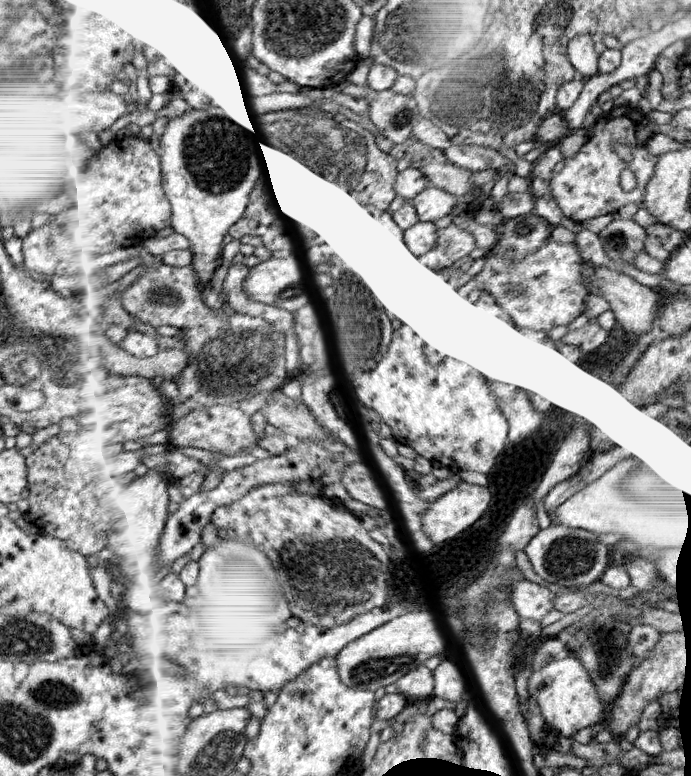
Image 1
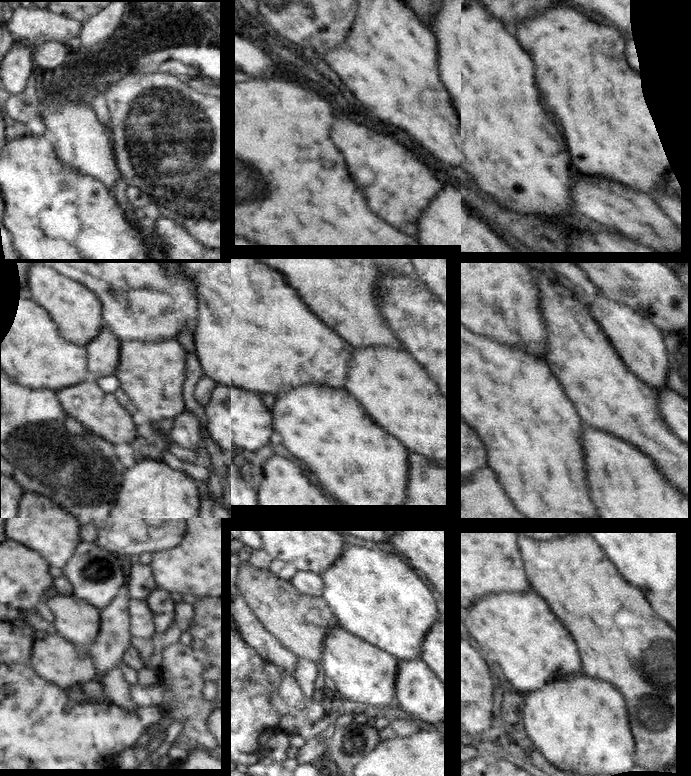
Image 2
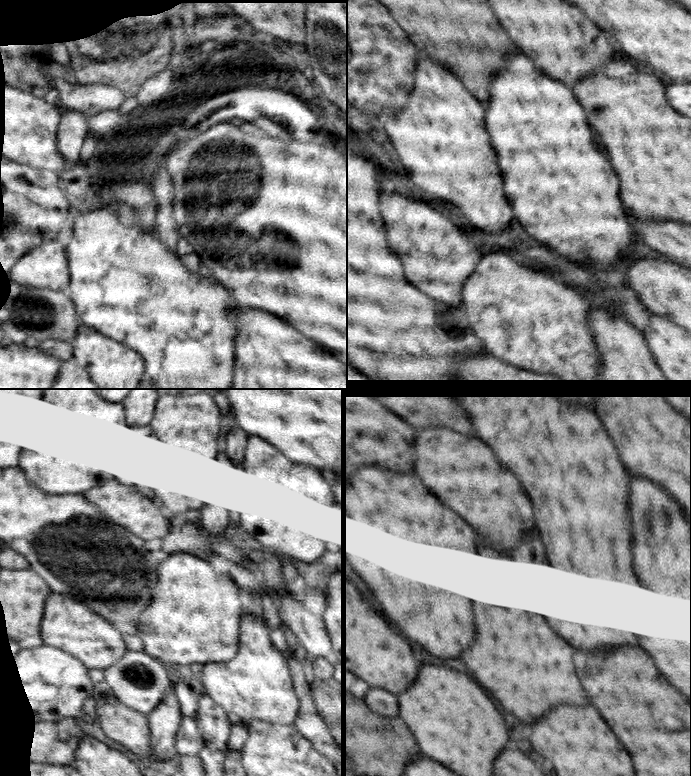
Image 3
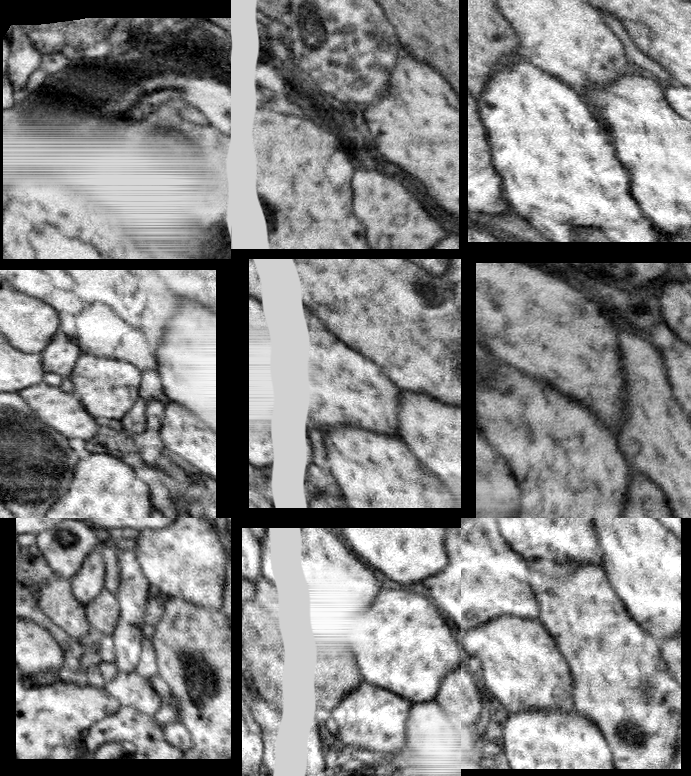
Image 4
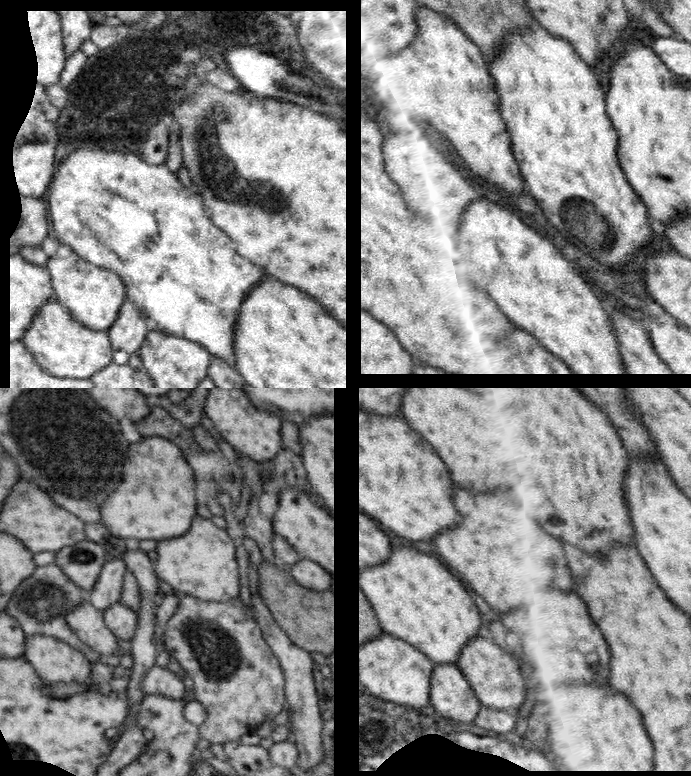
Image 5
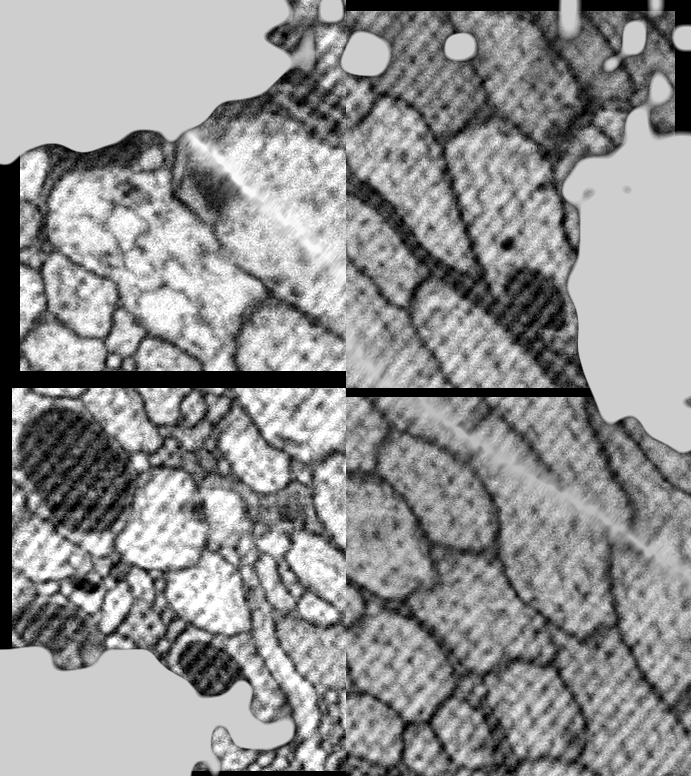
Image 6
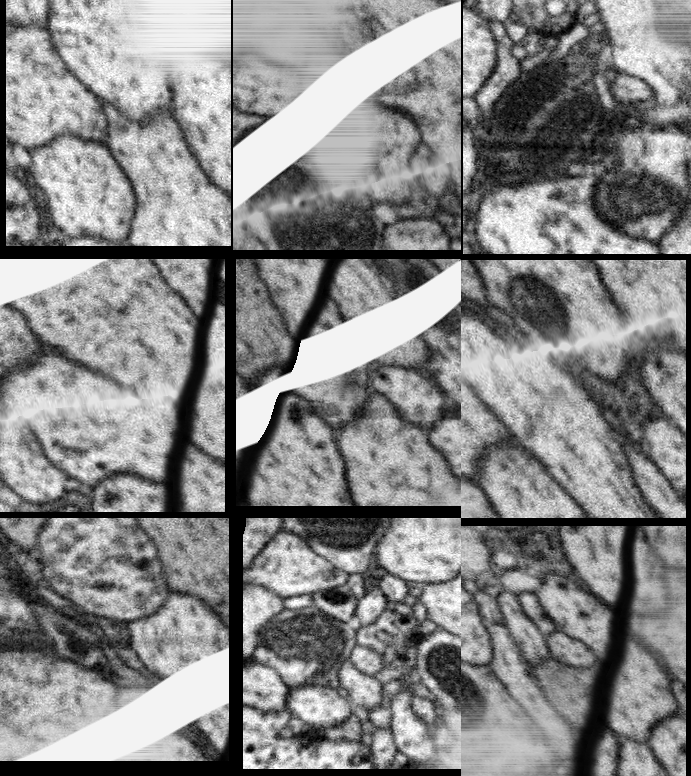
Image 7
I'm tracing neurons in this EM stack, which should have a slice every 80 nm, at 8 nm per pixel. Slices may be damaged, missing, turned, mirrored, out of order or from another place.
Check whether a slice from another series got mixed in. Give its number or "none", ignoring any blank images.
1

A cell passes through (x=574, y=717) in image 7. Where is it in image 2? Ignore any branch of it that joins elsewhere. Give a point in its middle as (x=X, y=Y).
(x=301, y=622)

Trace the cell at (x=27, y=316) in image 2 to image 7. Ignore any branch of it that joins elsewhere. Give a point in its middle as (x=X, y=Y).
(x=260, y=88)

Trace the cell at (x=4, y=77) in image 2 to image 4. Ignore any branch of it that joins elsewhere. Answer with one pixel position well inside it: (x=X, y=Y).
(x=24, y=58)

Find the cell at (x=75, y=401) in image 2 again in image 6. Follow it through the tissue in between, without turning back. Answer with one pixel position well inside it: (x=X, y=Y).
(x=122, y=413)

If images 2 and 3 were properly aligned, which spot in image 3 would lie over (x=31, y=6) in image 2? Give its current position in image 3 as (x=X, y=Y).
(x=78, y=81)

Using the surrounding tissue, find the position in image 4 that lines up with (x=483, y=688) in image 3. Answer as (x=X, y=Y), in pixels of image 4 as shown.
(x=436, y=604)

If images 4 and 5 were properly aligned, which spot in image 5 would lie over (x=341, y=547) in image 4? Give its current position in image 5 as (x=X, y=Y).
(x=316, y=504)

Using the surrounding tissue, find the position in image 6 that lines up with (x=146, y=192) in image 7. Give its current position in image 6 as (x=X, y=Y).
(x=599, y=721)

